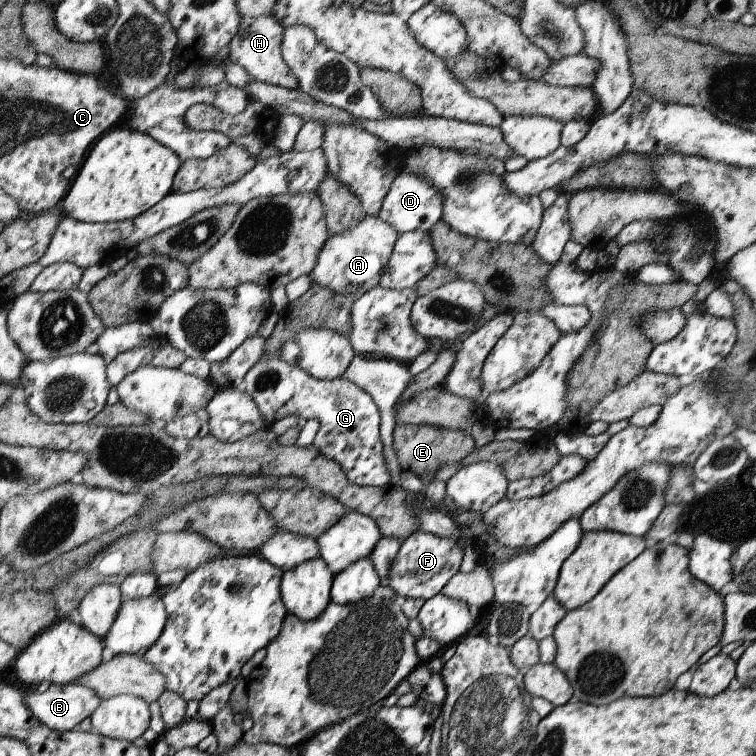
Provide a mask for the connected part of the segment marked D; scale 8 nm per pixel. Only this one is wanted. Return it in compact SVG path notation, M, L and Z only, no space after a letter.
M402 170L392 182L377 217L393 226L399 234L414 230L427 232L436 222L442 220L443 204L443 193L438 192L426 178L416 176L416 174L406 174Z

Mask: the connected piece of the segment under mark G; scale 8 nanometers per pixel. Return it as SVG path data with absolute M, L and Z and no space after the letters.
M279 358L272 360L258 361L244 376L242 388L253 396L261 409L261 416L264 419L262 429L271 429L278 420L286 416L298 416L302 422L316 418L320 427L312 442L316 450L328 460L335 460L340 464L344 476L348 482L361 487L378 487L390 483L390 470L386 468L384 460L384 443L380 436L381 412L376 406L373 397L354 382L346 380L343 376L334 380L316 380L299 366L292 366L289 362Z

